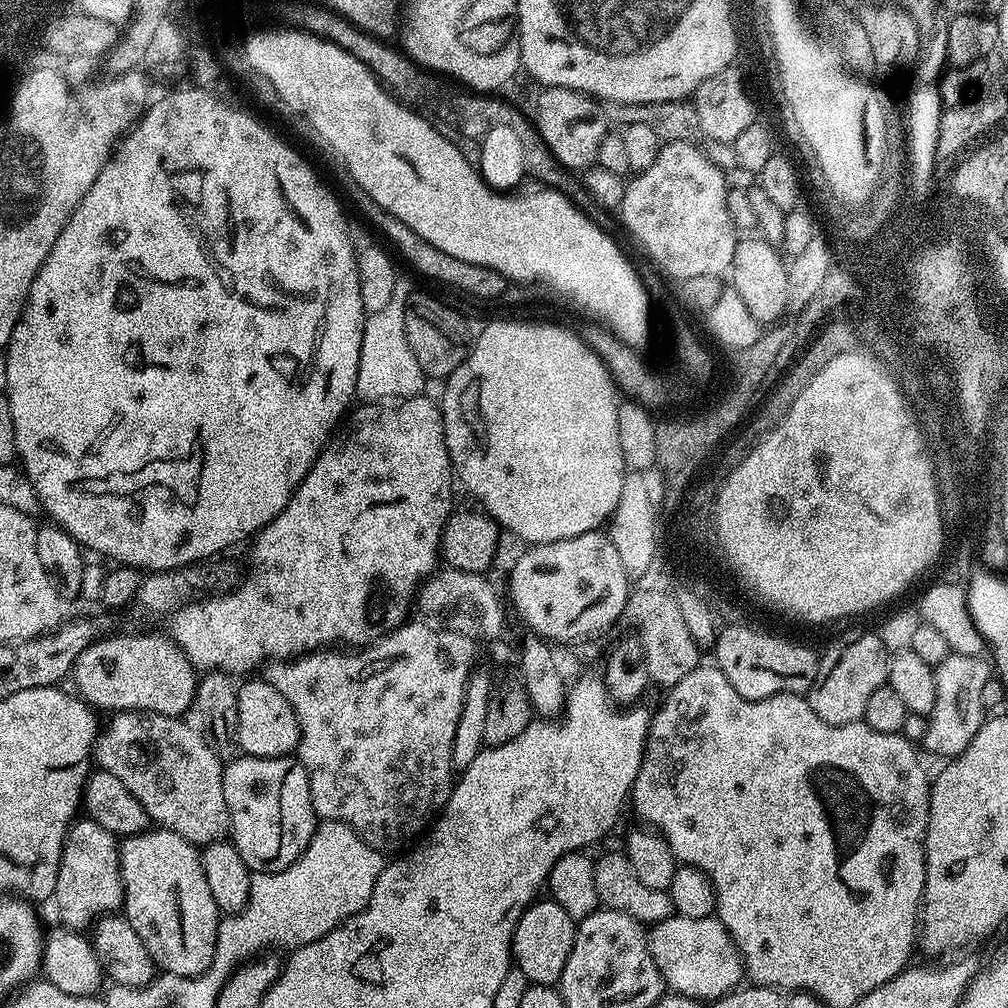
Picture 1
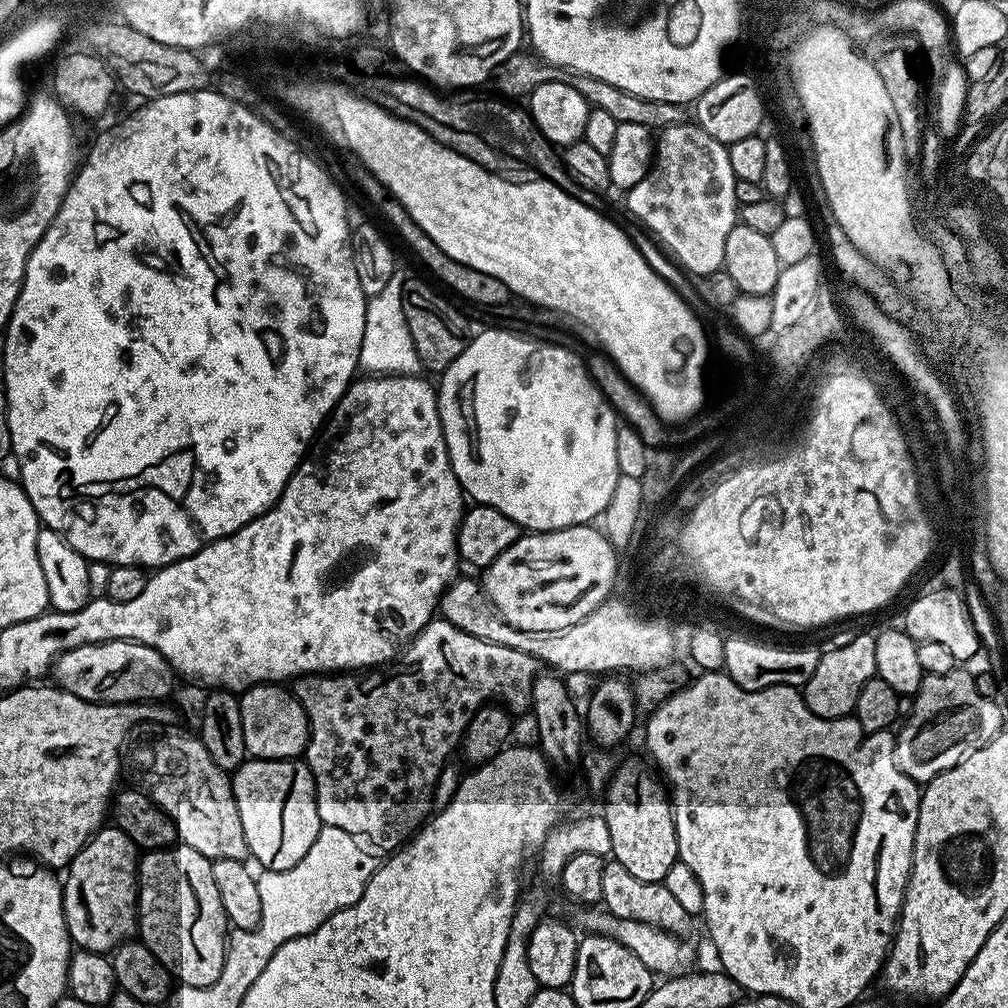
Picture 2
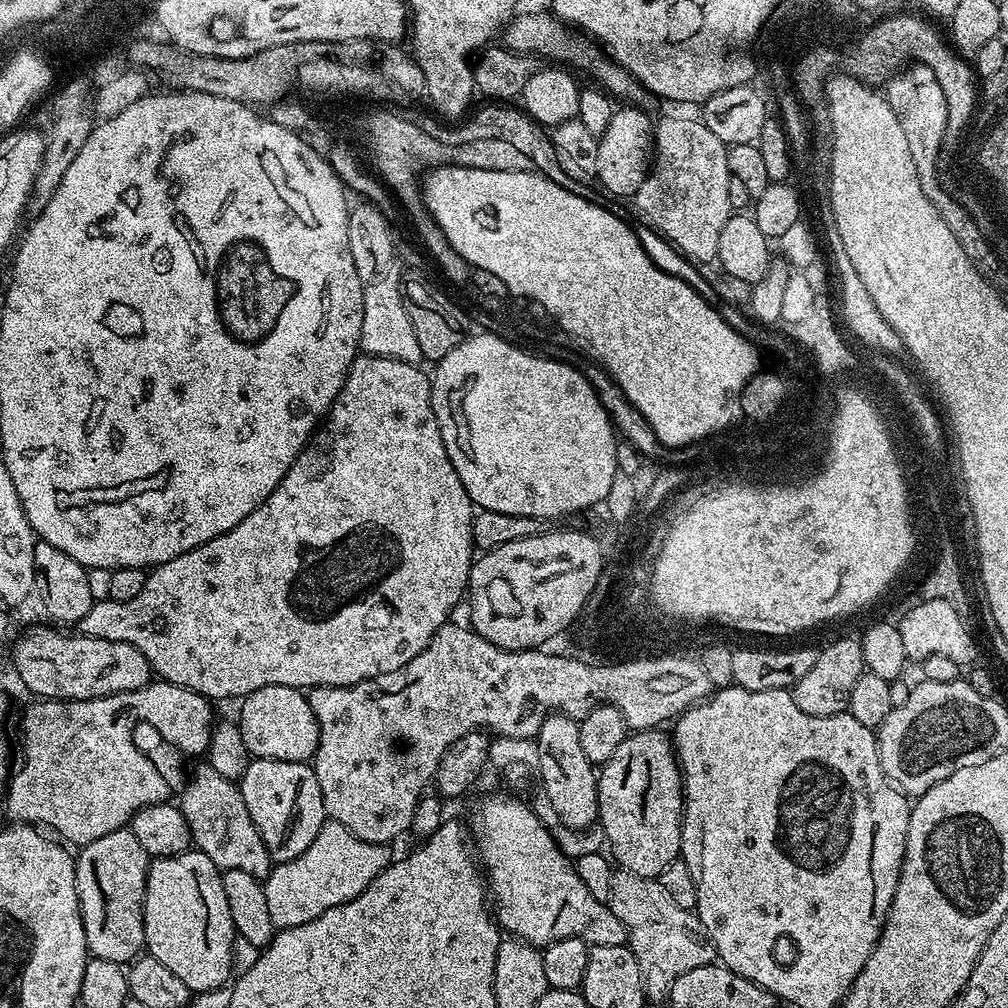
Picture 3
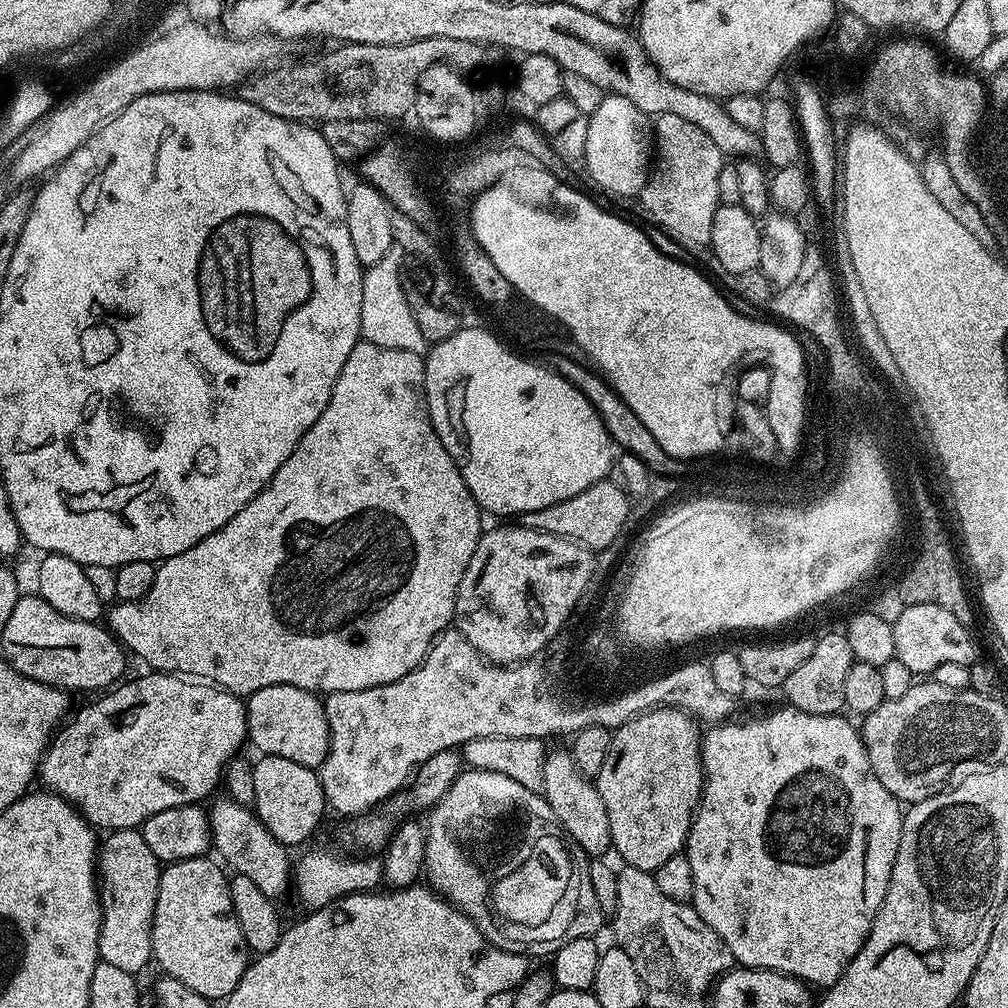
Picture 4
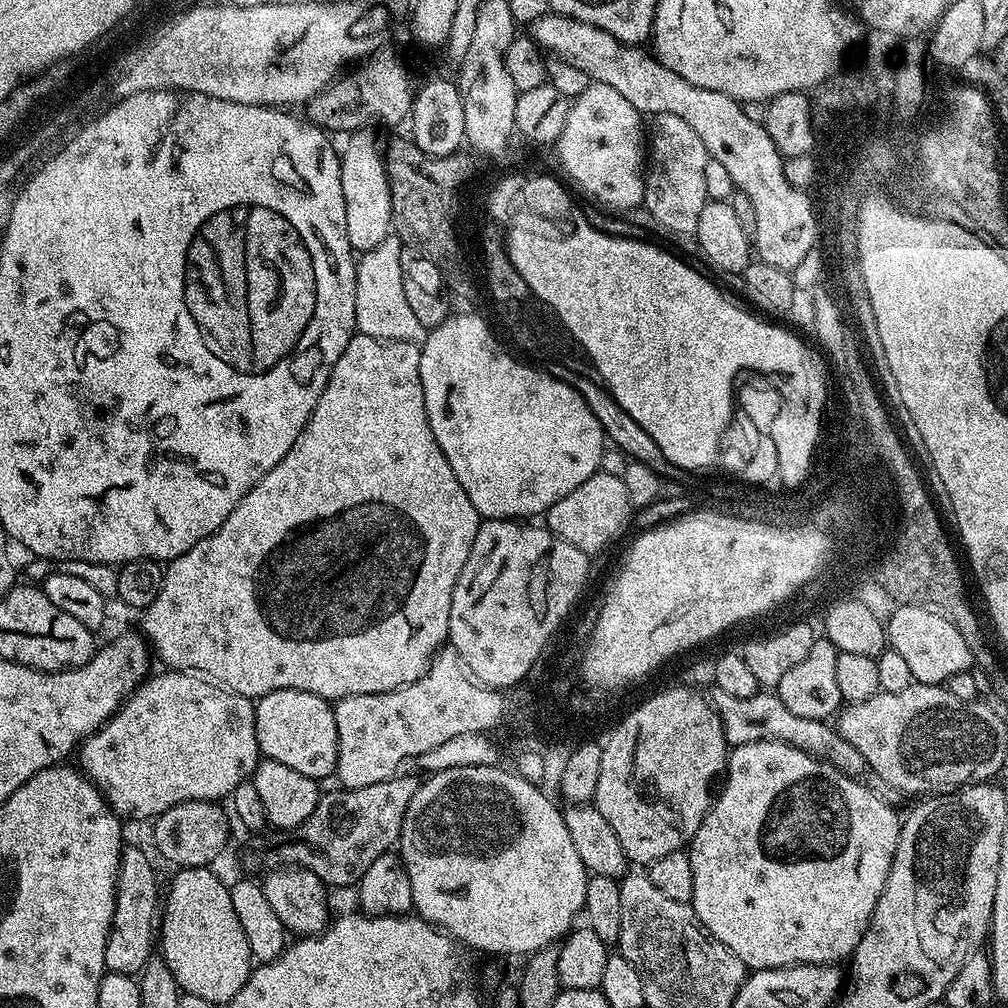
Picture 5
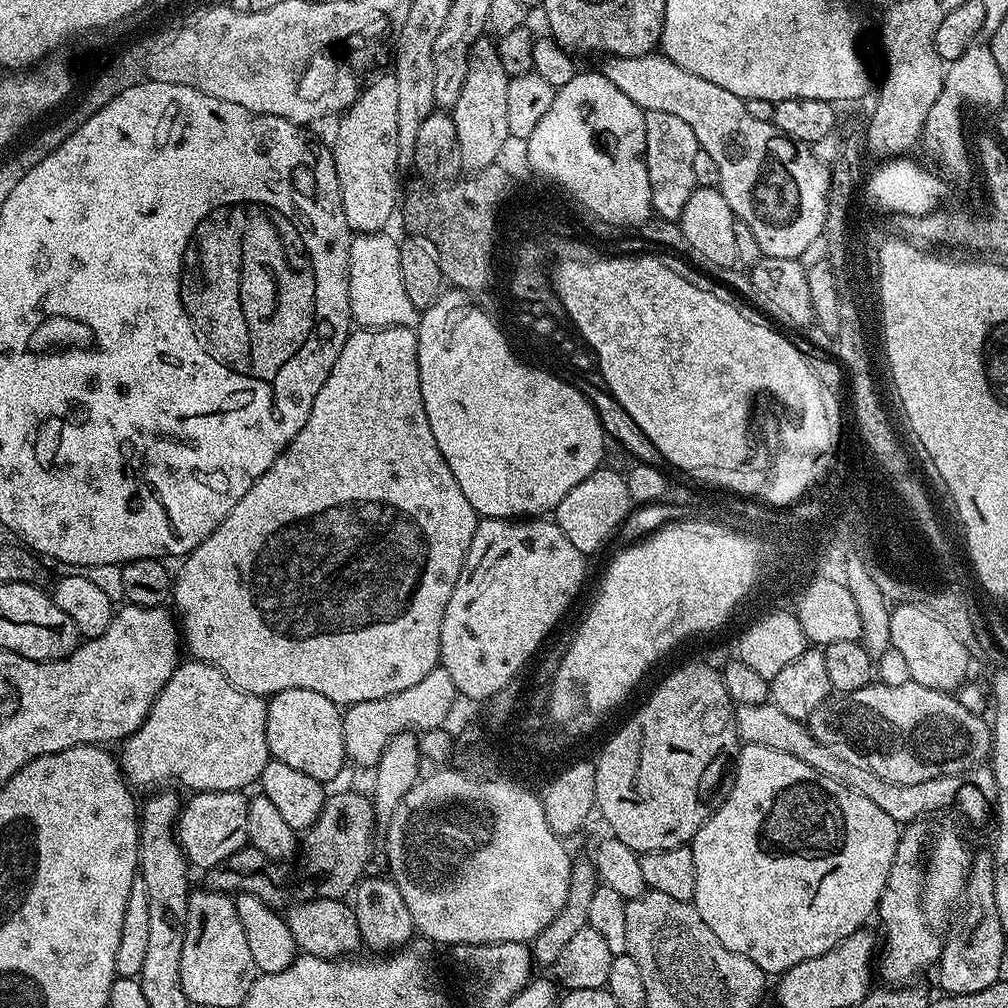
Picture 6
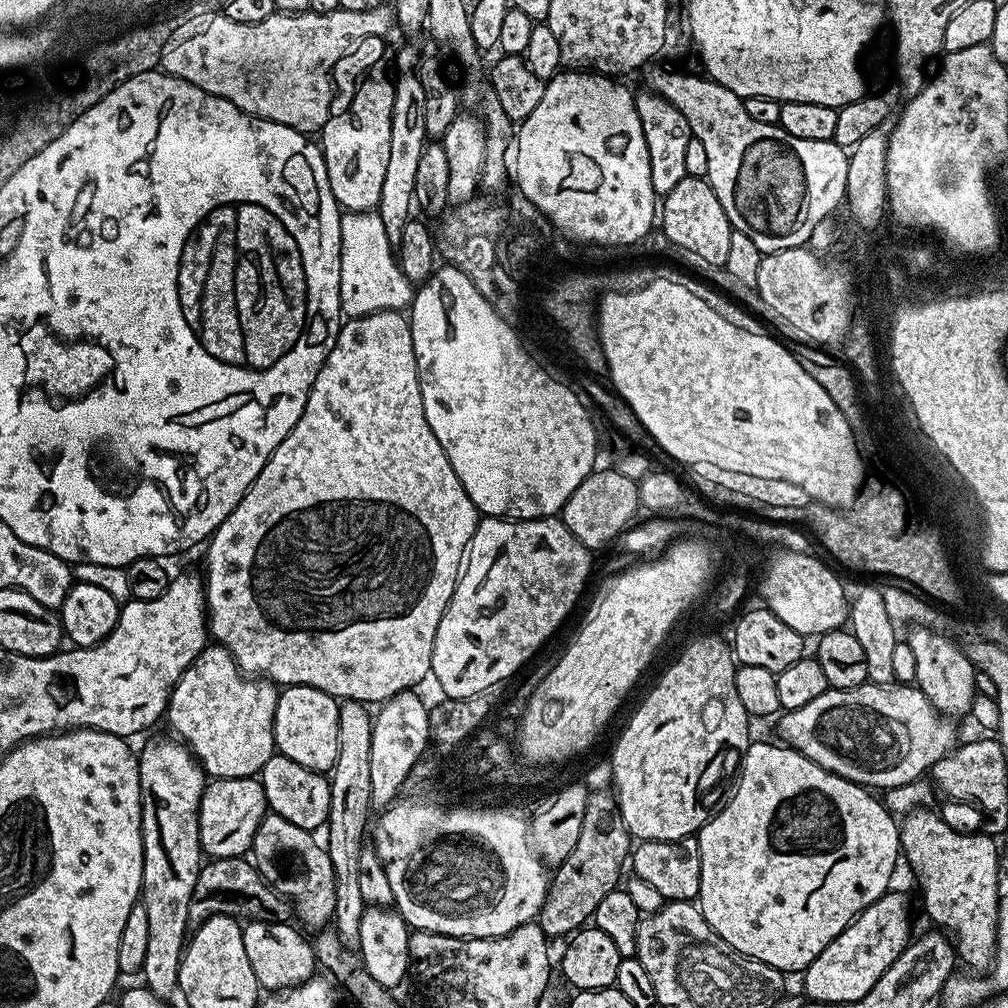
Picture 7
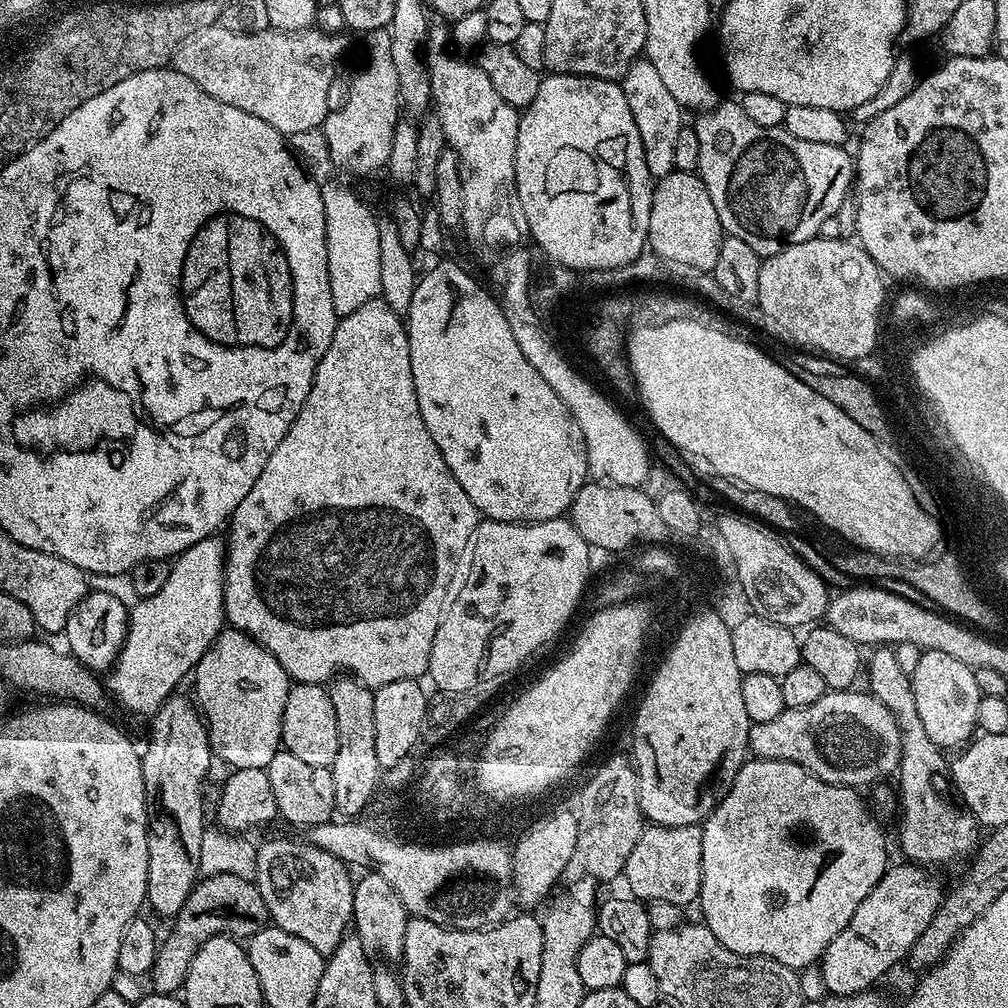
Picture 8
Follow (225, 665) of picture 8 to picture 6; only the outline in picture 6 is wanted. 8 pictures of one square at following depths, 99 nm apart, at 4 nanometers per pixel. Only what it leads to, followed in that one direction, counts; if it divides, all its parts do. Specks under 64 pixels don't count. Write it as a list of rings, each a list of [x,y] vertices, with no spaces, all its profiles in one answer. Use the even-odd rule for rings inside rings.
[[[189,659],[187,662],[181,663],[175,670],[174,674],[170,674],[170,678],[166,682],[166,686],[162,686],[162,690],[158,694],[158,698],[154,702],[154,706],[150,706],[150,714],[142,722],[139,730],[123,741],[121,752],[118,752],[120,762],[120,770],[124,774],[125,780],[133,789],[148,788],[155,789],[157,786],[168,786],[173,780],[176,784],[181,784],[184,788],[189,788],[189,793],[197,792],[217,792],[218,790],[248,790],[248,787],[255,785],[259,781],[262,770],[269,762],[268,743],[266,742],[266,714],[268,706],[265,697],[255,696],[249,692],[243,692],[233,686],[228,679],[222,674],[222,670],[218,670],[213,664],[203,664],[201,660]]]

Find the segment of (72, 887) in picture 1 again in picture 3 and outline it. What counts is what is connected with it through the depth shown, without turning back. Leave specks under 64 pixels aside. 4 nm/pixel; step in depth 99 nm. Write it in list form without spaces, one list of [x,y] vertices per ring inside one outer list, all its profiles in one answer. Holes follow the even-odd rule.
[[[128,828],[114,830],[114,834],[102,834],[94,842],[83,845],[76,856],[76,889],[82,914],[82,926],[86,930],[86,946],[95,959],[127,966],[145,951],[144,899],[150,857],[142,850],[138,838]]]

